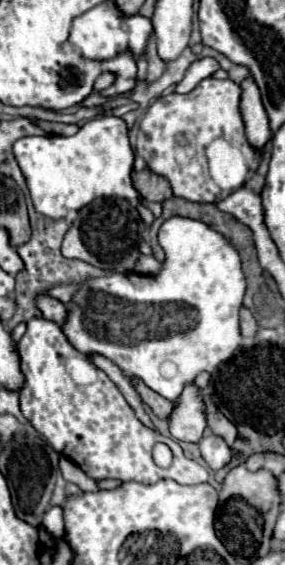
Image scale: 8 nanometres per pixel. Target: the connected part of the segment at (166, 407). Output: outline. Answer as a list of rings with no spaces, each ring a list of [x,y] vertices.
[[[133,379],[133,387],[139,391],[141,399],[153,409],[153,413],[155,413],[159,419],[169,419],[171,411],[175,409],[175,401],[169,401],[169,399],[161,397],[161,395],[155,393],[153,389],[149,389],[141,379]]]

